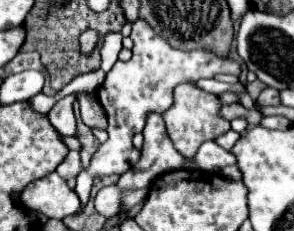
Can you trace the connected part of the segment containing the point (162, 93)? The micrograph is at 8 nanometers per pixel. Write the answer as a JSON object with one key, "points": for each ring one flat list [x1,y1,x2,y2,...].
{"points":[[136,19,130,39,134,41,134,55,130,61,122,63,118,61,110,73,106,75,106,81,98,89,96,97,100,105,106,111,108,117,108,141,100,145,100,149,92,157,90,169,84,169,76,177,76,195,80,199,80,209,86,207,90,201,90,189,92,181,96,175,122,175,128,171,128,167,136,165,141,156,141,150,134,147,132,137,140,133,146,125,146,117,150,113,164,113,166,109,172,107,174,97,172,91,180,83,196,83,198,79,212,79,218,73,230,73,230,75,240,75,240,63,230,59,230,57,218,57,210,49,192,49,192,51,182,51,174,49,166,39,156,35,152,27,144,19]]}

